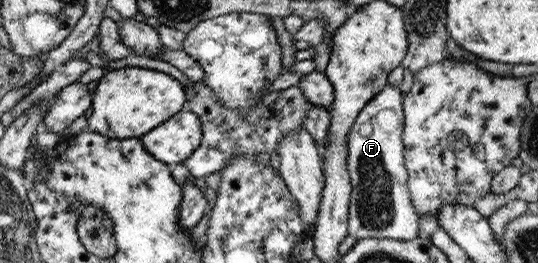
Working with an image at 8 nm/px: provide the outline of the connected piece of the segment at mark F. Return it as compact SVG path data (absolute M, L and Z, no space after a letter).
M387 84L355 118L349 131L347 170L353 187L348 211L348 235L356 240L419 237L420 215L413 209L404 165L404 96L400 87Z

